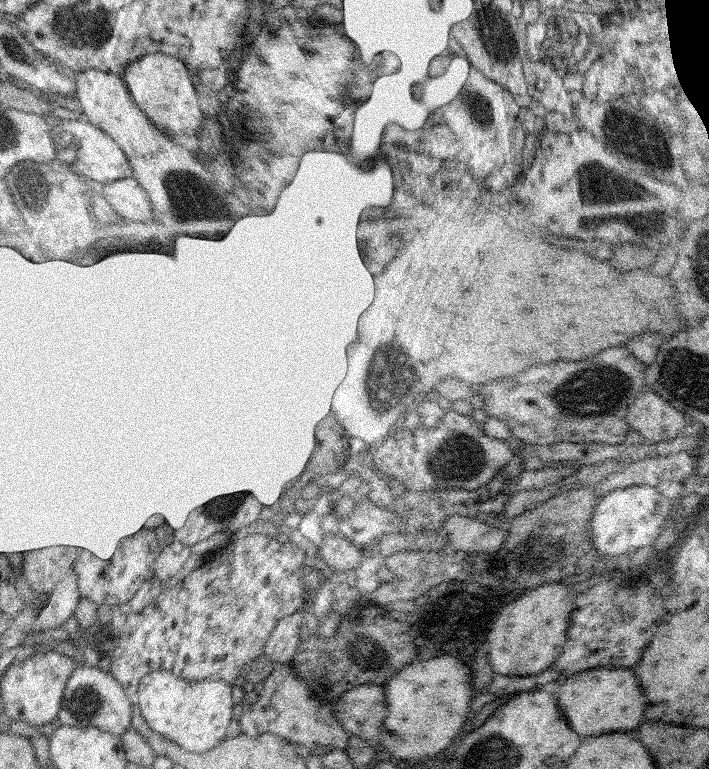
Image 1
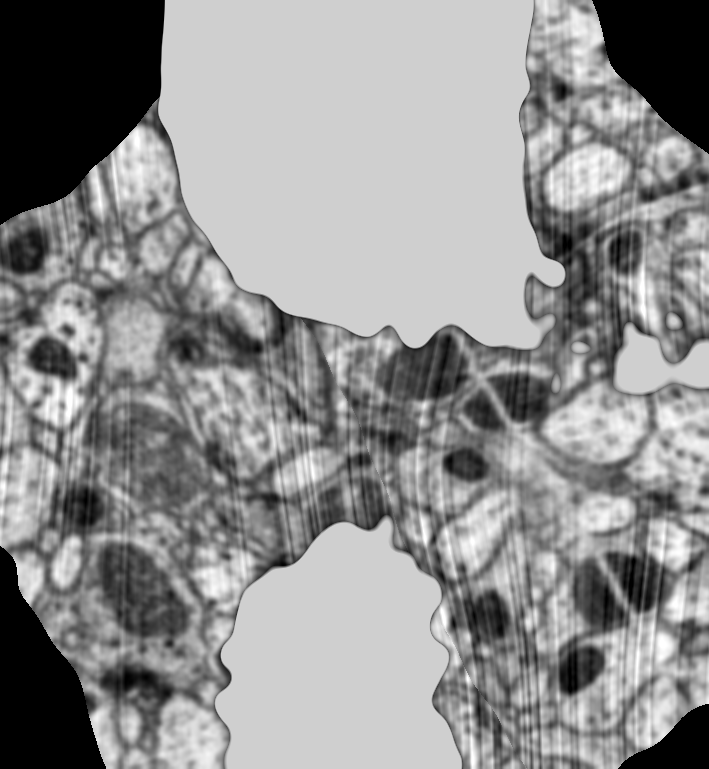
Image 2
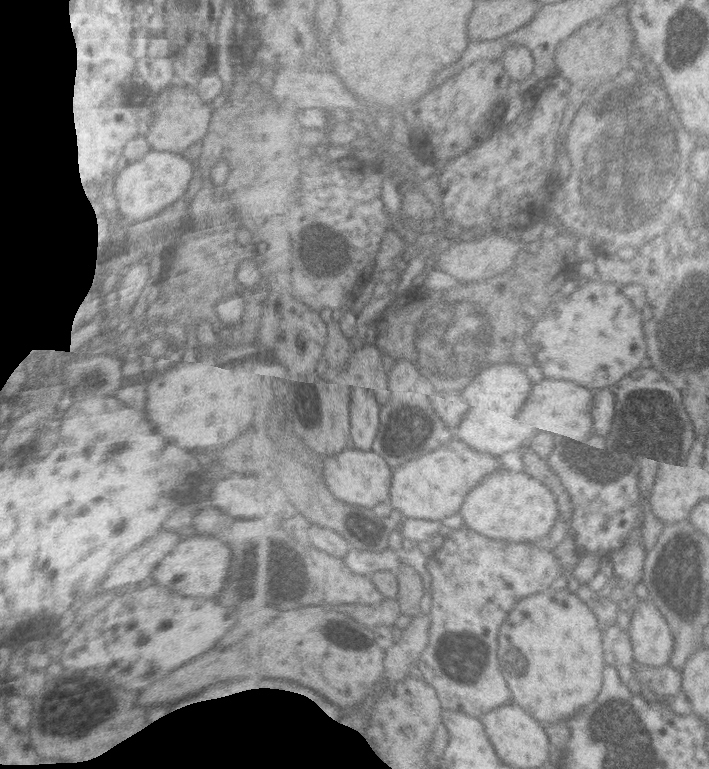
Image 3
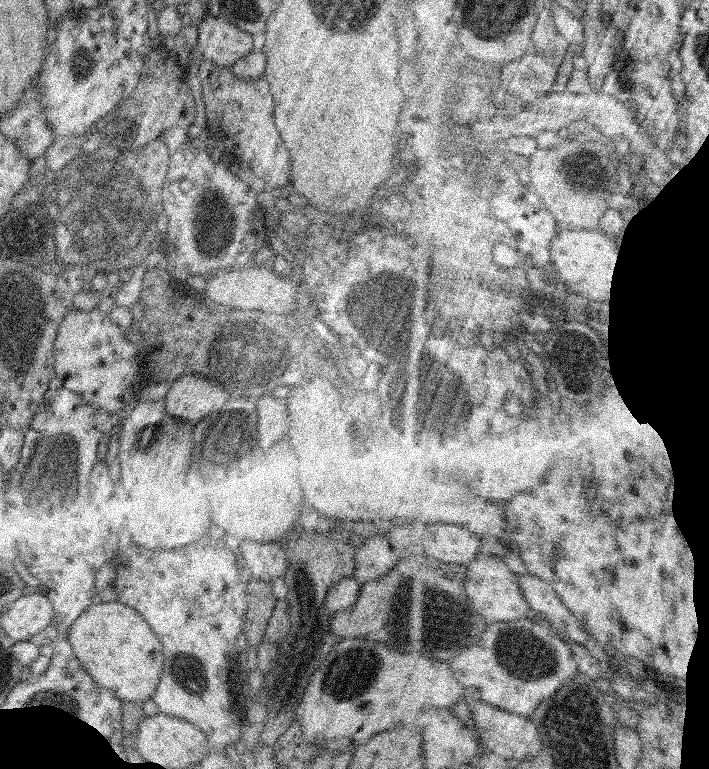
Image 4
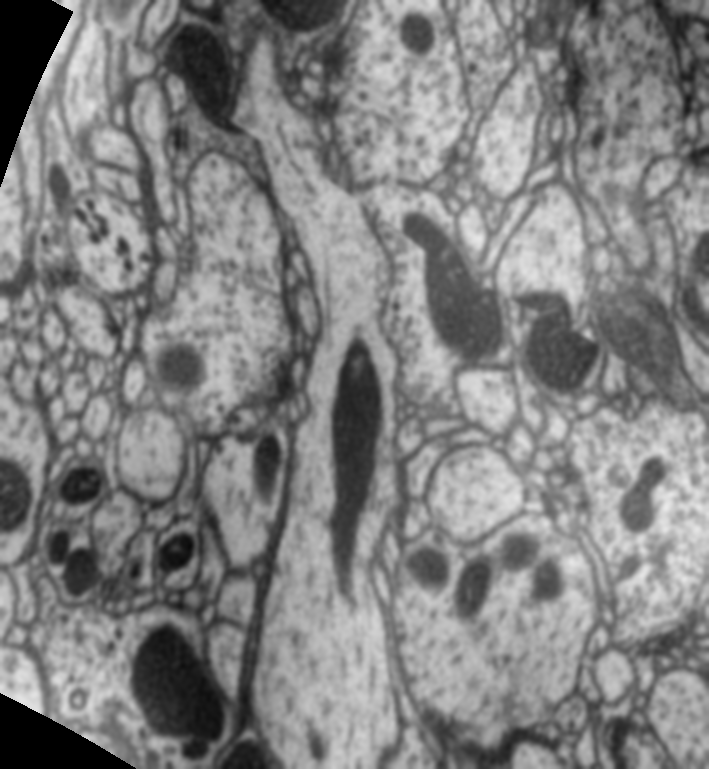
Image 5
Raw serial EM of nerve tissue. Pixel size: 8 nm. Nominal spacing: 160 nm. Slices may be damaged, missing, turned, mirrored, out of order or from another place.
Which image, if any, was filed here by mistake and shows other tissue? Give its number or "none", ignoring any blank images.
5

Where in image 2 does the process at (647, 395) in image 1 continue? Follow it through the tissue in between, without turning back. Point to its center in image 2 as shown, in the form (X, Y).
(158, 249)

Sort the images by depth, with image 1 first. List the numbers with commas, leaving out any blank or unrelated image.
1, 4, 2, 3

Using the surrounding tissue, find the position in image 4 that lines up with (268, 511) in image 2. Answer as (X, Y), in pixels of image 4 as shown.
(182, 297)

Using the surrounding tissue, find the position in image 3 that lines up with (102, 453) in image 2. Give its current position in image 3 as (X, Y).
(673, 156)

